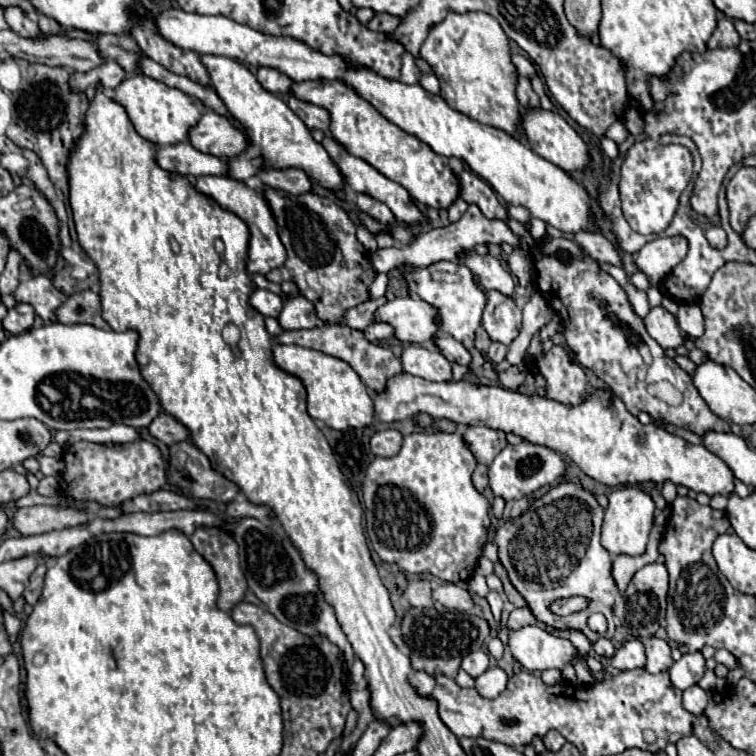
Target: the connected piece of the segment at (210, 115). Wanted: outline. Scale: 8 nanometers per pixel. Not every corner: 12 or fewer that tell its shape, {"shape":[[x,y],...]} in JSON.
{"shape":[[214,111],[190,127],[194,149],[218,159],[248,145],[244,133]]}

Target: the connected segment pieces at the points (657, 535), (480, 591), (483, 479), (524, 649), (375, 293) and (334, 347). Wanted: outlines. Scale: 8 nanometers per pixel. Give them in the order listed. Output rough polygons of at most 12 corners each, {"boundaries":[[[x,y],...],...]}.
{"boundaries":[[[664,527],[650,531],[648,551],[640,557],[612,557],[612,577],[620,593],[632,575],[658,557]],[[477,573],[468,580],[471,593],[486,598],[490,592],[485,577]],[[478,465],[472,483],[480,493],[488,487],[488,467]],[[534,625],[510,631],[508,647],[528,671],[562,669],[578,653]],[[376,275],[368,287],[370,299],[378,299],[386,293],[388,277]],[[342,325],[284,331],[294,343],[346,361],[370,389],[402,371],[390,349]]]}

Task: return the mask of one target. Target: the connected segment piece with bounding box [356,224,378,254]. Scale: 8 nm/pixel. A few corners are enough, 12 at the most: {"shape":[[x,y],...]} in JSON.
{"shape":[[362,224],[356,237],[369,254],[378,249],[375,237]]}

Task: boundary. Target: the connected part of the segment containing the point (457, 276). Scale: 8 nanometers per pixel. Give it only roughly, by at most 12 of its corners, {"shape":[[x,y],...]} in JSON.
{"shape":[[438,261],[402,273],[436,309],[442,333],[464,343],[471,367],[486,295],[464,263]]}

